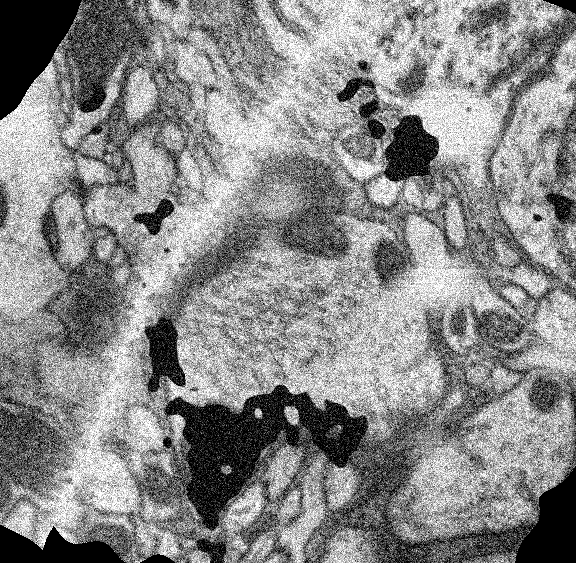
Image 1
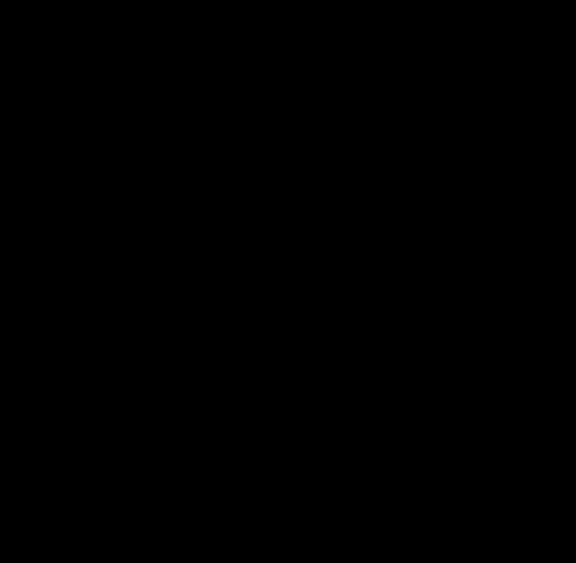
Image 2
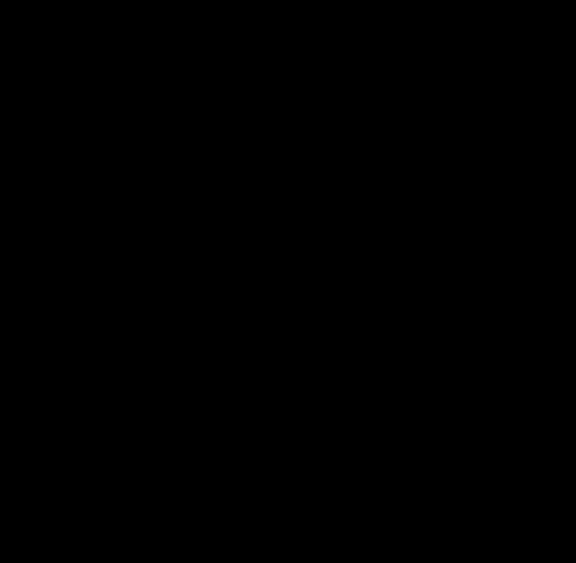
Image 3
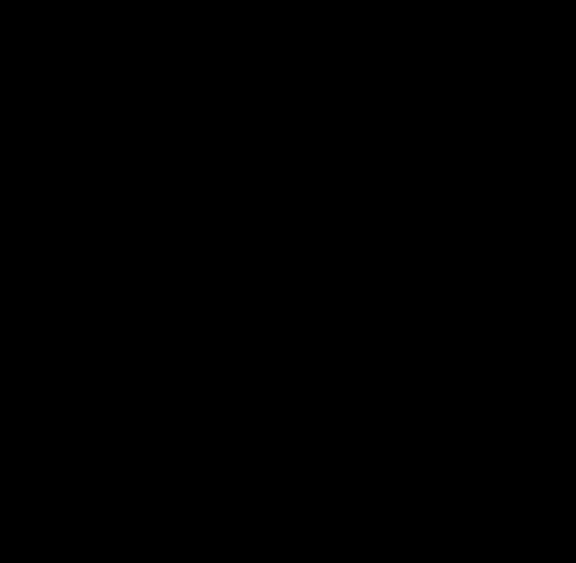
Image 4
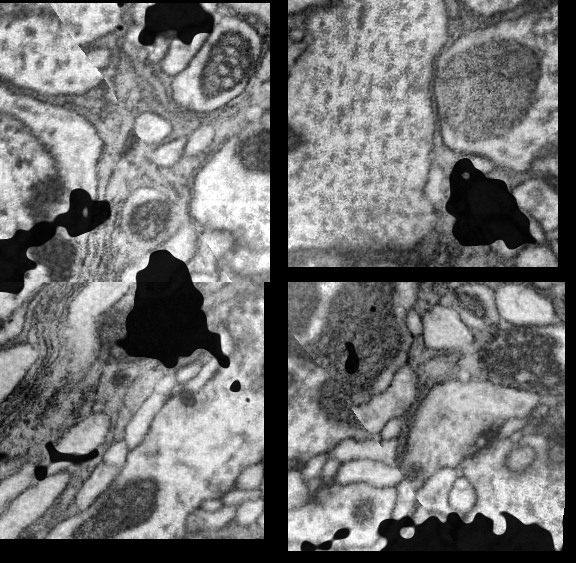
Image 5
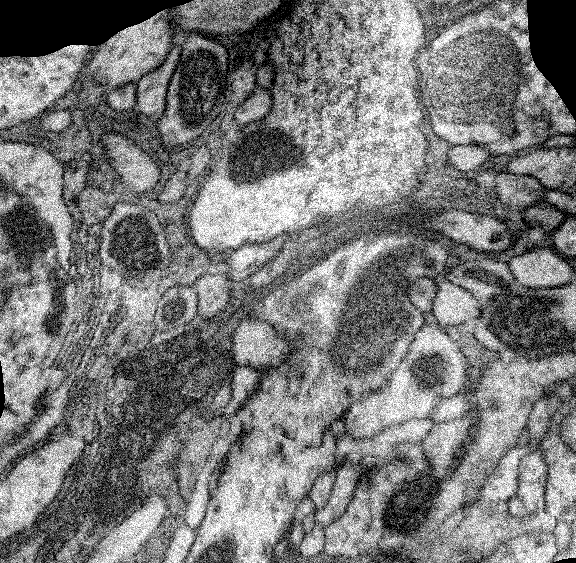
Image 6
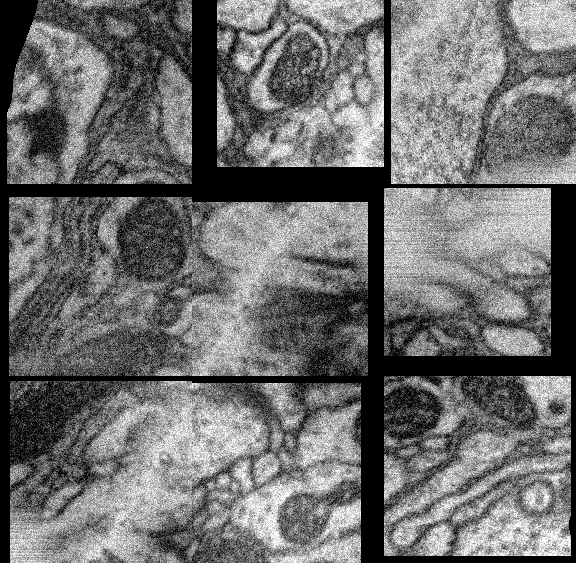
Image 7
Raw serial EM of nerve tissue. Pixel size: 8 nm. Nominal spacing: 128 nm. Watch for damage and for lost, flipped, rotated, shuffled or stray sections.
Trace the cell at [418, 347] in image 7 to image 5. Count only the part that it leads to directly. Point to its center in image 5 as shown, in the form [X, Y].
[443, 330]

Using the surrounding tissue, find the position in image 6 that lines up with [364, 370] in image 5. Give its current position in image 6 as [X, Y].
[386, 363]

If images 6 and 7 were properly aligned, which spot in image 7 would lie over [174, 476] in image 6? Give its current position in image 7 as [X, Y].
[88, 432]

